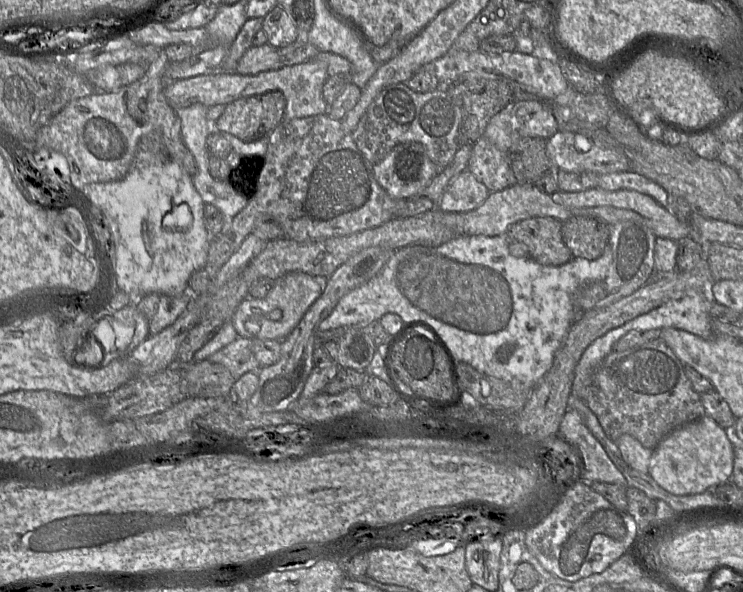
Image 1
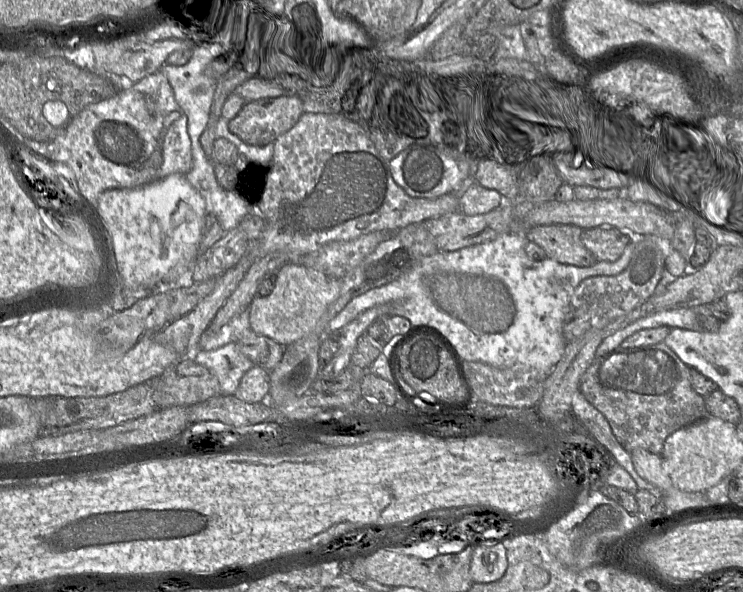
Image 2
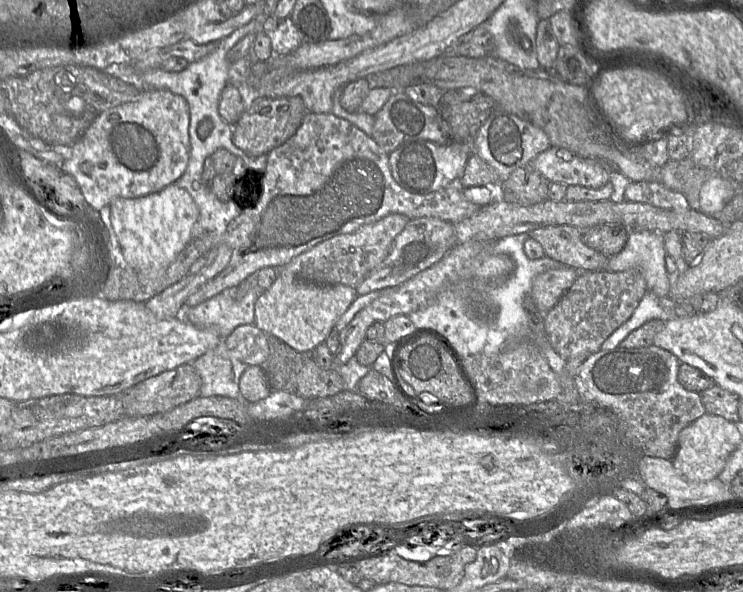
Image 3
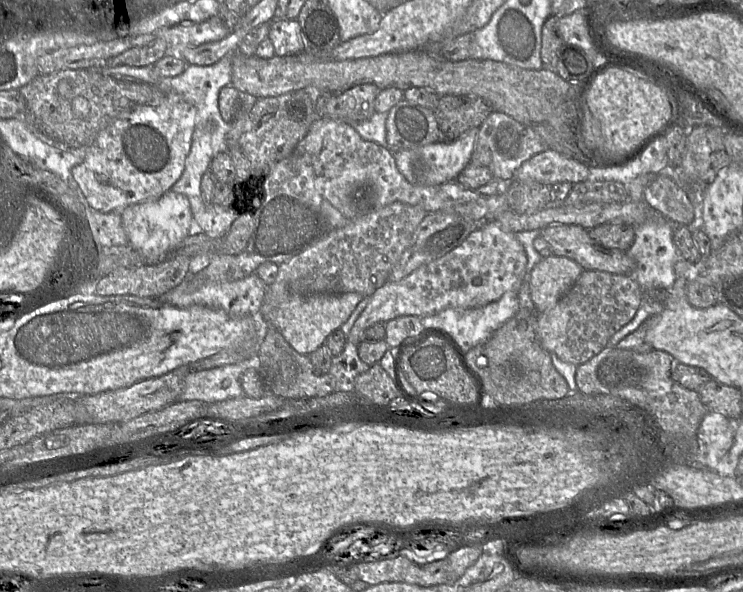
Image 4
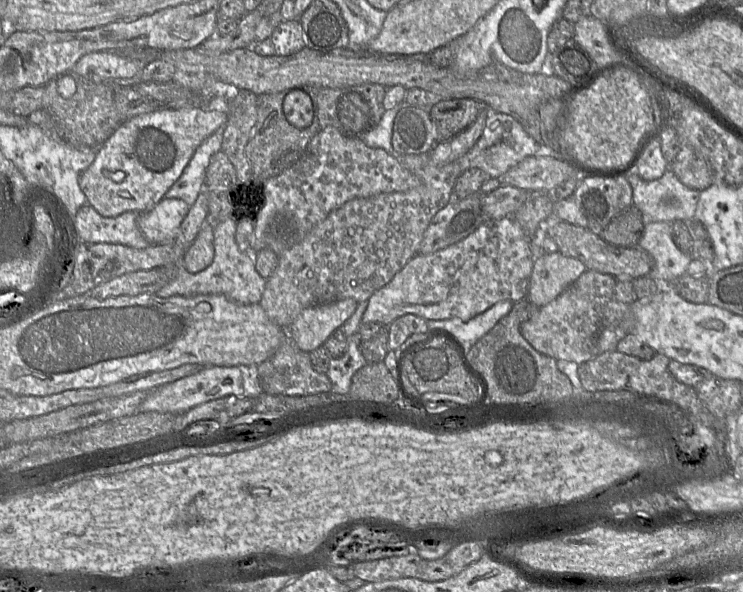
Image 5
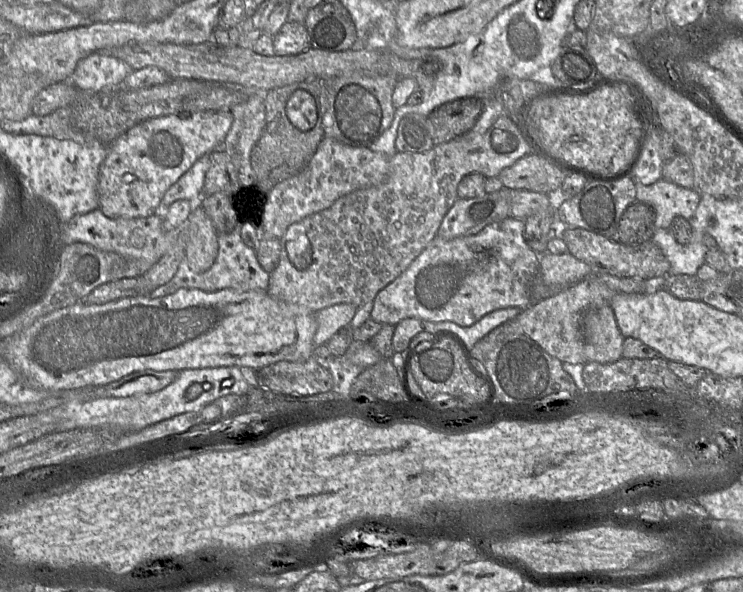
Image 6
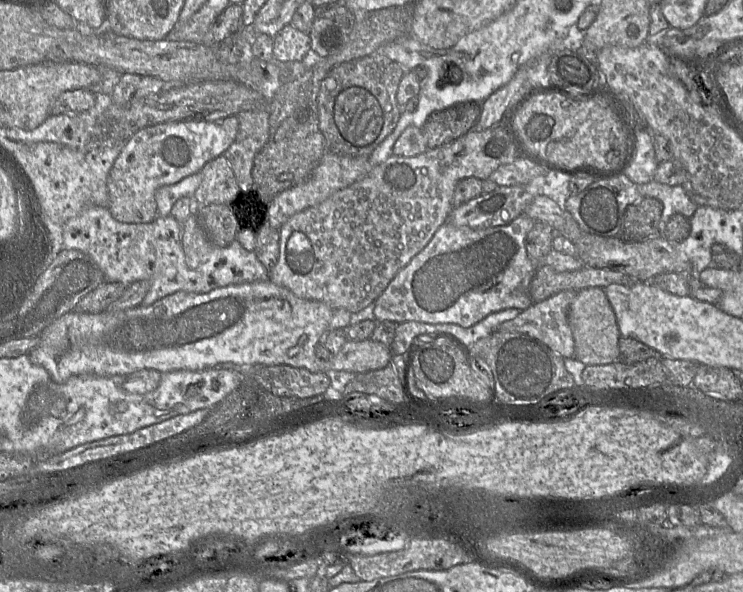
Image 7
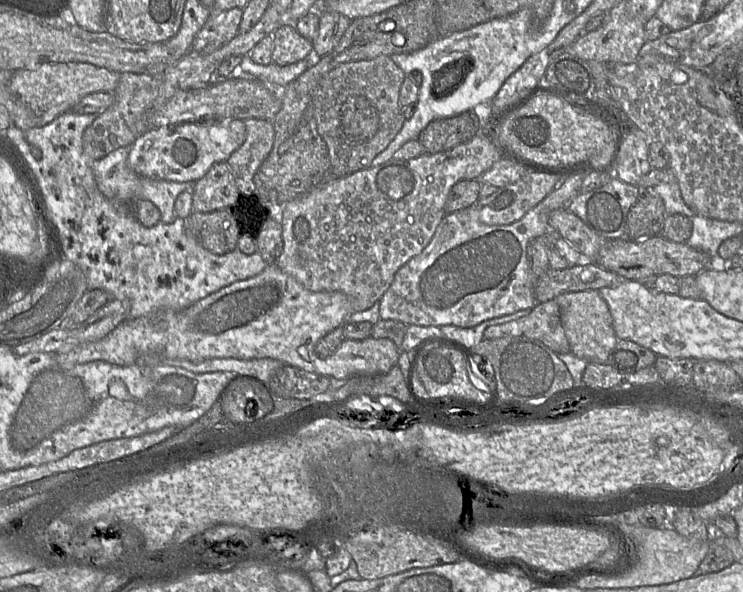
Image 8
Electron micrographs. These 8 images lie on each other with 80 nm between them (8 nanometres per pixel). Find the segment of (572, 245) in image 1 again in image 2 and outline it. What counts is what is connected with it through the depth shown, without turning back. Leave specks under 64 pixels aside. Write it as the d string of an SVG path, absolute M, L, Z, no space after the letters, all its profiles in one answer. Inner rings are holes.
M613 226L581 230L580 239L596 261L615 261L630 243L630 235Z

